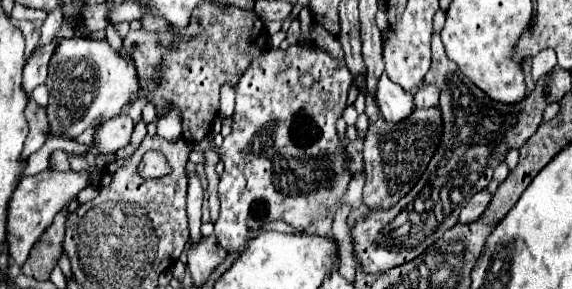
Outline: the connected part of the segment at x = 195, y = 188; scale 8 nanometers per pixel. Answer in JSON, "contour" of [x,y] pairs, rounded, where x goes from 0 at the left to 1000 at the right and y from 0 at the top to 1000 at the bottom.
{"contour":[[[329,599],[329,765],[332,765],[332,834],[346,841],[350,820],[350,716],[353,716],[353,647],[343,606]]]}

